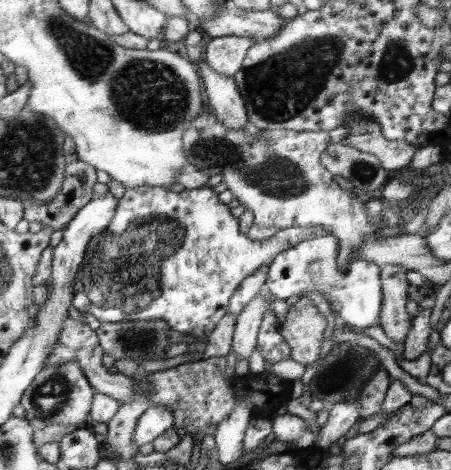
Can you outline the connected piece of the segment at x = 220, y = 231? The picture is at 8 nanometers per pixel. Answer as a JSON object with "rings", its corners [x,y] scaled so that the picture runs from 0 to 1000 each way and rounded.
{"rings":[[[315,396],[308,400],[279,400],[275,415],[262,428],[262,443],[244,481],[231,494],[206,504],[200,513],[200,521],[191,534],[191,557],[175,581],[171,606],[164,609],[166,632],[162,649],[166,657],[173,657],[177,664],[200,666],[226,685],[255,687],[264,681],[299,683],[359,679],[375,689],[377,700],[386,700],[388,704],[406,704],[406,709],[428,711],[430,715],[461,713],[472,704],[472,698],[486,683],[490,683],[490,677],[510,662],[510,638],[523,623],[521,611],[534,609],[537,600],[545,596],[548,589],[563,587],[583,564],[601,562],[610,547],[619,545],[619,538],[634,536],[636,530],[663,521],[667,513],[676,513],[676,509],[685,509],[685,504],[703,504],[703,500],[729,500],[729,494],[721,494],[721,485],[712,481],[650,483],[619,489],[610,502],[583,515],[565,513],[565,509],[548,509],[543,500],[530,496],[530,470],[525,470],[525,462],[517,462],[512,449],[508,449],[508,440],[494,436],[494,432],[481,423],[481,415],[477,415],[477,406],[468,398],[446,402],[410,400],[404,411],[379,406],[361,398]]]}

